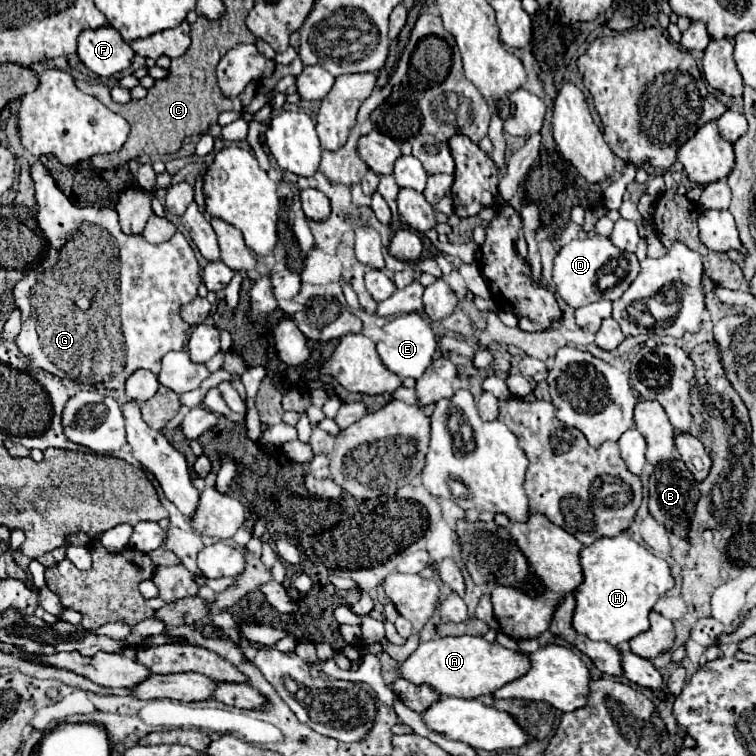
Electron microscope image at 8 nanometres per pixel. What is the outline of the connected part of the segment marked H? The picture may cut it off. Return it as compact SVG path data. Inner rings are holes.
M625 532L619 536L601 536L579 552L583 582L575 588L573 628L589 640L619 646L649 628L649 612L659 596L673 586L673 576L663 558L653 556Z

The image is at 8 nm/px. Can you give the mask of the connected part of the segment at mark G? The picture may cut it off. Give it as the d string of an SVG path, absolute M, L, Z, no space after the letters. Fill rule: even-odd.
M39 160L35 164L31 164L31 178L33 178L33 184L35 184L35 202L37 202L37 210L35 210L35 220L37 220L37 226L41 228L43 232L43 238L47 240L47 246L45 246L45 256L33 264L25 276L21 280L15 282L11 294L13 294L13 302L17 306L17 310L21 310L21 332L17 334L15 342L17 342L17 348L19 352L31 360L37 368L57 376L63 374L65 378L73 380L73 382L79 382L79 384L89 384L89 386L97 386L97 388L107 388L107 390L123 390L125 388L125 380L127 376L131 376L131 372L135 372L137 368L145 368L145 370L151 370L153 374L157 374L157 370L161 368L161 358L163 354L171 352L171 350L183 350L187 346L187 340L189 340L189 332L191 332L191 326L181 320L179 316L179 310L183 304L191 302L195 296L197 296L197 288L203 284L201 280L201 268L199 268L199 262L195 258L195 252L191 248L191 244L187 242L187 238L181 234L181 232L175 232L167 242L163 244L149 244L143 236L139 234L125 234L119 226L119 220L117 220L117 212L115 208L93 208L93 206L75 206L57 186L57 182L51 178L47 166ZM79 288L89 288L89 294L83 294L87 296L89 302L85 302L83 306L79 306Z

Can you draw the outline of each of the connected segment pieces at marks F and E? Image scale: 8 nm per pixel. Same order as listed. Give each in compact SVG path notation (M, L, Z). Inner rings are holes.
M111 26L83 30L77 38L77 56L97 76L113 76L129 68L135 52Z
M407 314L407 316L397 316L393 320L389 320L383 326L383 340L377 342L377 354L383 362L383 366L397 374L399 378L419 378L423 376L423 372L427 370L427 366L433 362L433 354L437 350L435 344L435 334L431 330L429 320L423 314Z

